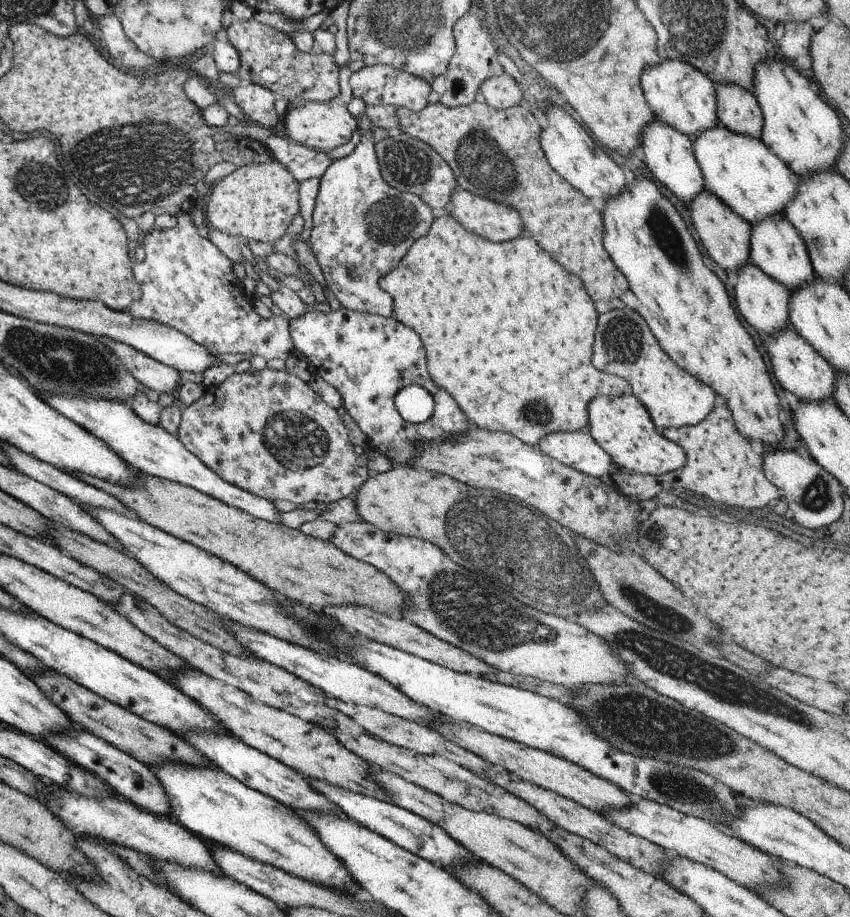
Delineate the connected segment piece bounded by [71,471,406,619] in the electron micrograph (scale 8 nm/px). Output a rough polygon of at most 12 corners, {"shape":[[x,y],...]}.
{"shape":[[136,472],[71,475],[315,613],[403,619],[380,570],[298,528]]}

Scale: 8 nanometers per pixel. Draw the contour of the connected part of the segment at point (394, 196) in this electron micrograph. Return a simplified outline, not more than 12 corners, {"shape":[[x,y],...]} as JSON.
{"shape":[[370,136],[318,179],[309,244],[341,308],[379,279],[434,217],[381,178]]}

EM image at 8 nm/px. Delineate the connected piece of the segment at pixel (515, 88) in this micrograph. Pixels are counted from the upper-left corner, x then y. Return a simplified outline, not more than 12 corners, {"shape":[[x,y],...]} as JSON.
{"shape":[[501,71],[479,91],[489,106],[519,104],[523,89]]}

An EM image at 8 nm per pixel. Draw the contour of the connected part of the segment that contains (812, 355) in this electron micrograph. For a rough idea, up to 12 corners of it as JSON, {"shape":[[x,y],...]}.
{"shape":[[795,332],[767,338],[777,382],[799,401],[831,400],[834,368]]}

